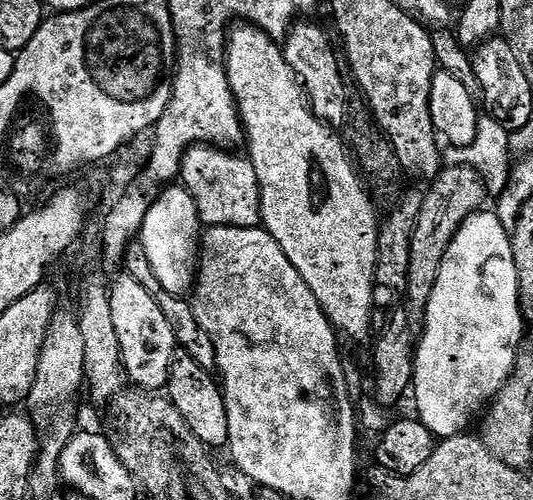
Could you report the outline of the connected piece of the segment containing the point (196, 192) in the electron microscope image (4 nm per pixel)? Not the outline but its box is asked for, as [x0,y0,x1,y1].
[179,145,261,229]

